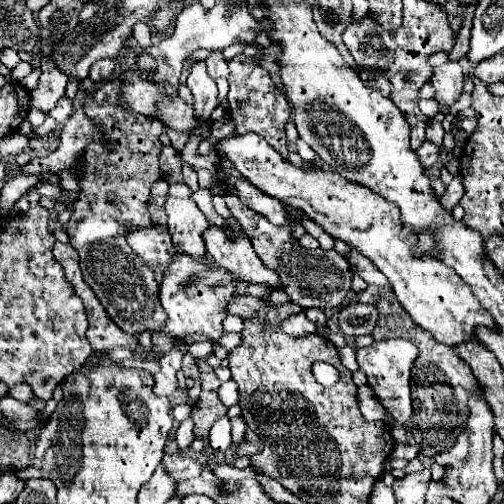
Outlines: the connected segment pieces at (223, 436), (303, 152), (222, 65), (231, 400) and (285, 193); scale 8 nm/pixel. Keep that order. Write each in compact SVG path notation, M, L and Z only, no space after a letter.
M222 417L218 419L212 429L210 429L210 445L216 453L224 453L232 447L232 435L230 435L232 427L230 427L230 419Z
M300 138L296 141L297 152L304 159L304 161L308 161L309 163L315 163L318 159L318 155Z
M214 51L214 53L206 59L206 65L208 65L208 75L214 77L214 79L220 79L220 77L228 77L228 75L230 75L228 63L226 63L226 59L222 57L220 51Z
M224 381L222 385L220 385L220 389L218 389L218 395L220 395L220 401L224 403L224 405L236 405L238 403L238 397L240 397L240 393L238 393L238 385L234 383L234 381Z
M256 133L218 139L216 151L226 155L236 165L236 169L262 193L272 195L296 209L302 209L306 217L316 221L328 235L332 235L334 239L342 239L346 245L352 245L362 255L366 255L386 275L400 305L408 311L408 315L422 329L430 331L436 341L452 347L474 337L474 327L494 327L492 315L480 305L470 287L456 271L452 271L452 267L446 267L442 261L432 259L426 253L414 255L414 235L408 239L400 239L400 211L382 195L332 171L302 171L300 167L294 167L290 161L282 159L274 151L274 147L266 143L266 139L260 139L260 135Z

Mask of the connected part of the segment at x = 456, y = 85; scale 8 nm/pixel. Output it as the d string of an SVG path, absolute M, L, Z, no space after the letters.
M448 61L446 65L434 69L430 83L436 91L434 99L438 101L438 105L444 109L450 109L458 101L458 97L462 95L462 85L464 85L462 67L458 63Z

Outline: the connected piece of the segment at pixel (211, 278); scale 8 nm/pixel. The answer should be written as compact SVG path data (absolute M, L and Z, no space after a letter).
M178 255L176 261L172 261L160 281L160 303L168 315L164 327L160 331L166 331L166 335L172 335L172 339L186 339L192 337L194 333L206 335L214 343L214 354L220 359L224 359L226 349L220 343L224 335L224 319L228 317L228 303L236 295L252 295L262 301L272 291L268 287L252 285L252 283L240 283L234 275L228 275L224 267L216 267L216 261L212 257L204 257L204 263L196 263L192 255Z

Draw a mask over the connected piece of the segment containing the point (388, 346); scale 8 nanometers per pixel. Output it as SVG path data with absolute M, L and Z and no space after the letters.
M388 339L388 341L372 343L370 347L364 347L364 349L356 349L356 359L358 359L360 369L368 377L368 385L372 387L372 391L378 397L378 401L382 403L382 407L394 417L394 425L392 425L394 441L404 443L404 445L408 443L406 423L414 413L412 397L410 397L410 369L412 369L412 363L416 357L418 357L416 345L412 345L406 339Z

